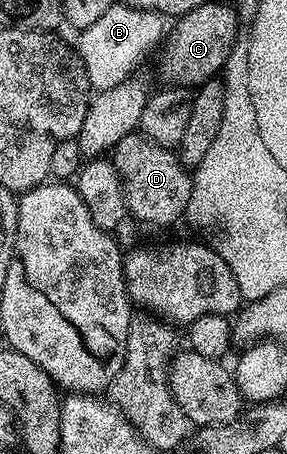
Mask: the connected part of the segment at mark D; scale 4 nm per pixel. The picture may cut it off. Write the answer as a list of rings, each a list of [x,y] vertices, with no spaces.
[[[134,133],[117,143],[111,158],[125,186],[125,205],[132,218],[134,215],[139,222],[150,223],[153,227],[169,227],[185,219],[185,210],[191,201],[193,176],[176,150],[160,147],[146,139],[144,134]]]

